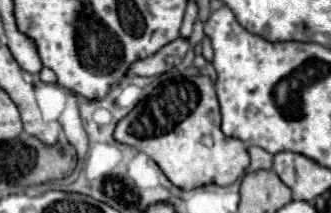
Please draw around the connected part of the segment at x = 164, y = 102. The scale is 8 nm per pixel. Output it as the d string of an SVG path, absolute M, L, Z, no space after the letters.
M207 75L193 79L177 77L153 89L149 97L139 101L135 109L123 117L115 127L115 141L147 153L167 179L179 189L195 189L201 185L231 185L237 181L247 165L249 153L239 139L221 133L221 115L213 81Z

